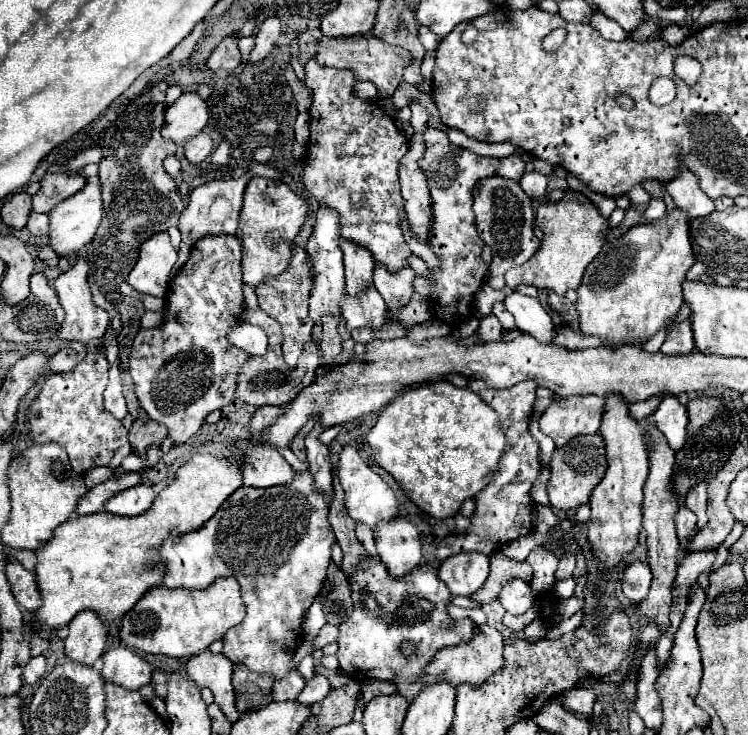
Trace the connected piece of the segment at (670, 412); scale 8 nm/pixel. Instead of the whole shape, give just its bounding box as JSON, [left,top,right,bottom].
[643,397,687,451]

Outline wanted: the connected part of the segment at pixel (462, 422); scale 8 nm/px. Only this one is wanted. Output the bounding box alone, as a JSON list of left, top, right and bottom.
[367,381,505,519]

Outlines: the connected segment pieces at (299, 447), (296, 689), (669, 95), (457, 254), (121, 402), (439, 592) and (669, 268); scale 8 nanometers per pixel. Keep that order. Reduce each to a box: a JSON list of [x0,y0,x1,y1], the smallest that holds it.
[[289,417,316,459],[271,669,305,701],[649,77,675,105],[421,129,499,319],[103,363,127,419],[337,557,475,685],[577,209,695,347]]

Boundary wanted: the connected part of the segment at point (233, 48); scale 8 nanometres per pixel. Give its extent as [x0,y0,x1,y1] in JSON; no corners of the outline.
[207,37,241,73]

